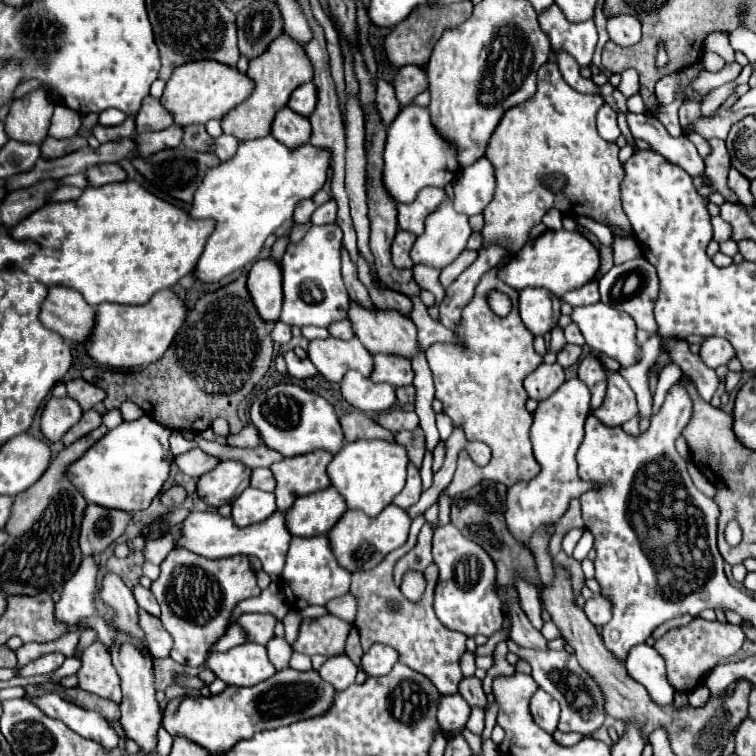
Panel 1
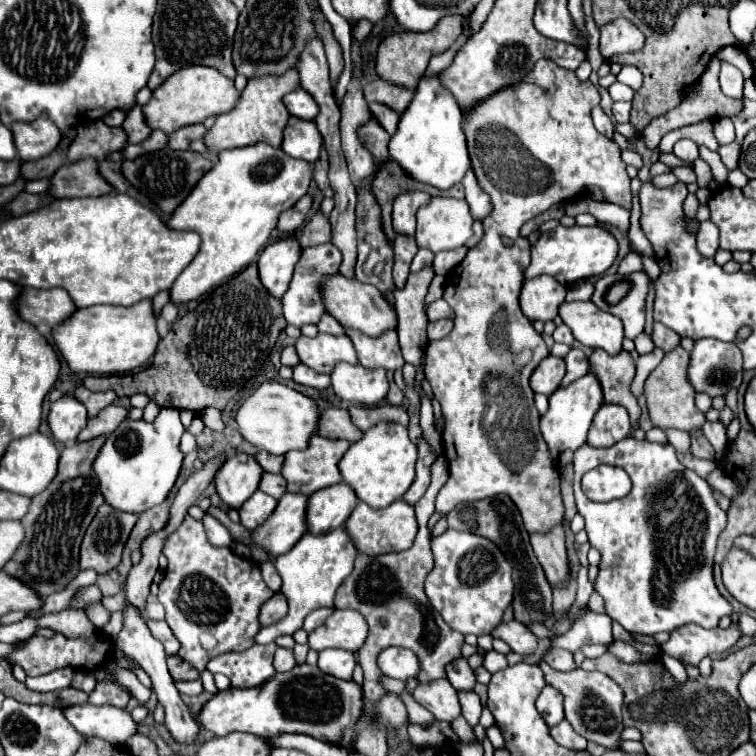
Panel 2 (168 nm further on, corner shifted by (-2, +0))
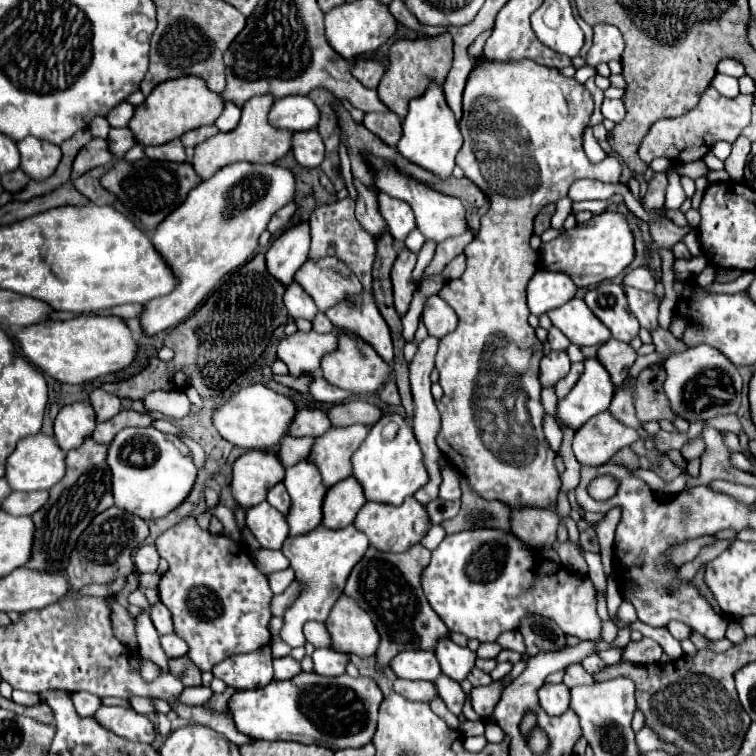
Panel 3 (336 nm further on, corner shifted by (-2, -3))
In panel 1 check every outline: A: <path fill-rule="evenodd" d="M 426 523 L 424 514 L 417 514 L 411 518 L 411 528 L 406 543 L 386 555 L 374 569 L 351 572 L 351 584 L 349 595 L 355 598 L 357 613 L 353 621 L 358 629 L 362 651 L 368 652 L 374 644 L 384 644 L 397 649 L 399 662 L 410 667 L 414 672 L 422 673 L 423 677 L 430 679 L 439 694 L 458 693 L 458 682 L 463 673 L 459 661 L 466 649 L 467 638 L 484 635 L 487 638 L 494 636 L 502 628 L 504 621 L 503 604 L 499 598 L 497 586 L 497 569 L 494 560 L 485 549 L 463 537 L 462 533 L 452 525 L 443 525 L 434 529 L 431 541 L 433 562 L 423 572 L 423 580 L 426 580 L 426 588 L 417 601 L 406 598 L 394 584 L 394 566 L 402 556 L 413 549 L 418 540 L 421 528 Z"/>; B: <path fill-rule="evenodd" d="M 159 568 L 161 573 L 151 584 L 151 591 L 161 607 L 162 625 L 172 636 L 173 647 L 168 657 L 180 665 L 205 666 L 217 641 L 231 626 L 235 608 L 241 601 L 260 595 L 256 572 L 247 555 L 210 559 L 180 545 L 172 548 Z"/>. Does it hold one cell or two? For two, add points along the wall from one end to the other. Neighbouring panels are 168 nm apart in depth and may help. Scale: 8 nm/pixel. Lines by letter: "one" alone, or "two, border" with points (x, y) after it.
A: two, border (433, 561), (438, 569), (433, 589), (434, 615), (448, 628), (458, 630), (466, 638)
B: one

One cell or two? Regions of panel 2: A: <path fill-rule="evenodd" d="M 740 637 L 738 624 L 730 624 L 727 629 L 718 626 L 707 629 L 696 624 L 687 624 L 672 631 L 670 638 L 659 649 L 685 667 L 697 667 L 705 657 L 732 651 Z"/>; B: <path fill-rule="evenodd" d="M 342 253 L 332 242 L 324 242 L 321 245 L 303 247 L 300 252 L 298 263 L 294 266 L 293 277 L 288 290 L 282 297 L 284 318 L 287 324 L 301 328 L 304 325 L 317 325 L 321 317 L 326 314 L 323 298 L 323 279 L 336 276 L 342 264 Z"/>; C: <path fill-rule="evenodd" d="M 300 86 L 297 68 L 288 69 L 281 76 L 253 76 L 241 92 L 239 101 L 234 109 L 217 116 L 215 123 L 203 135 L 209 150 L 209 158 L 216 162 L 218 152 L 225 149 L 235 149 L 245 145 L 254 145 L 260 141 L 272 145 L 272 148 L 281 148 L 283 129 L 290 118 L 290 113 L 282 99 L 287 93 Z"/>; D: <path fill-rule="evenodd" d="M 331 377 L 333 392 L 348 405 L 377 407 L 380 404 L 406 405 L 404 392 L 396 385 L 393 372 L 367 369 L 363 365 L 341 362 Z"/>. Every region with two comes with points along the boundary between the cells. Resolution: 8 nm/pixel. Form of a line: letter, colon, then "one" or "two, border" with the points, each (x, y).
A: one
B: one
C: one
D: two, border (388, 373), (386, 375), (388, 382), (387, 394), (385, 396), (386, 402)

